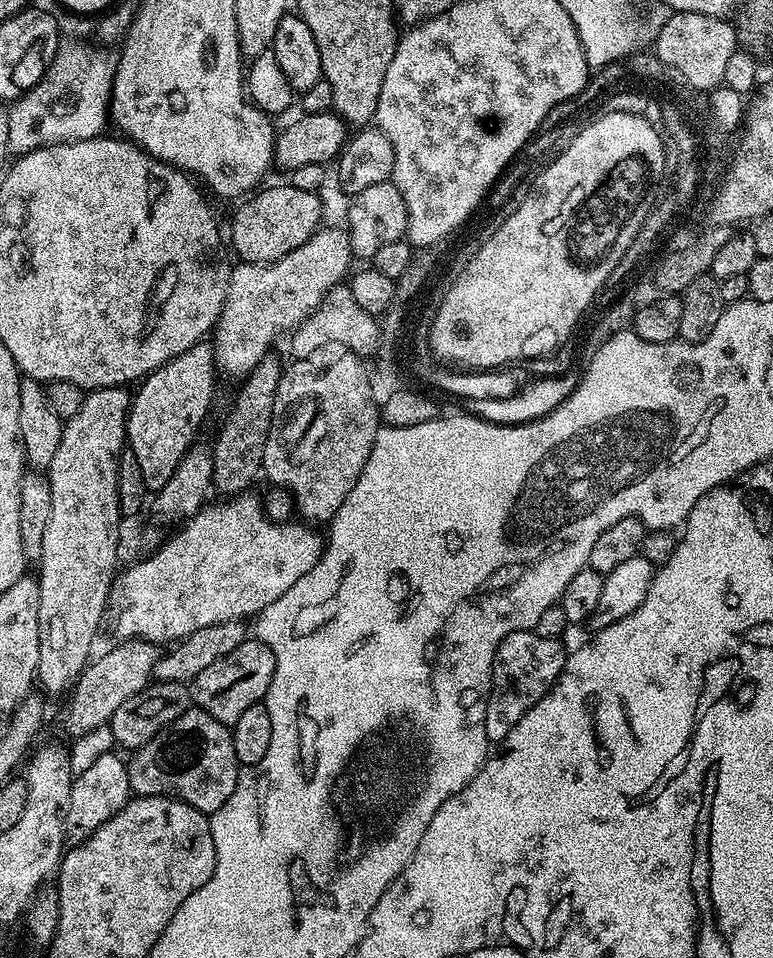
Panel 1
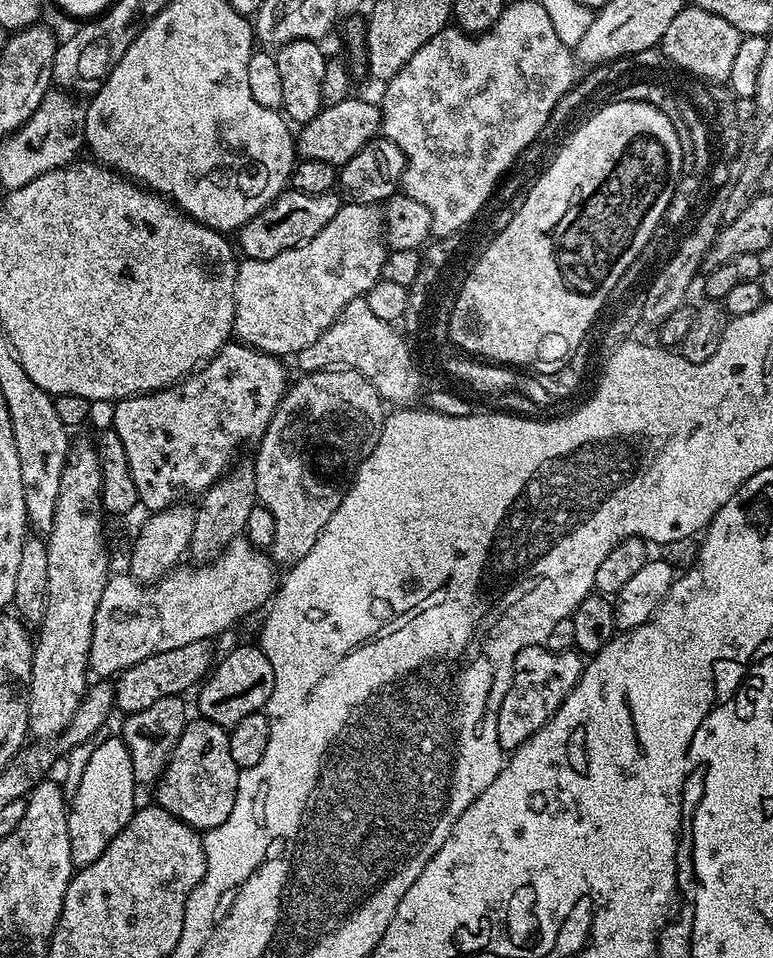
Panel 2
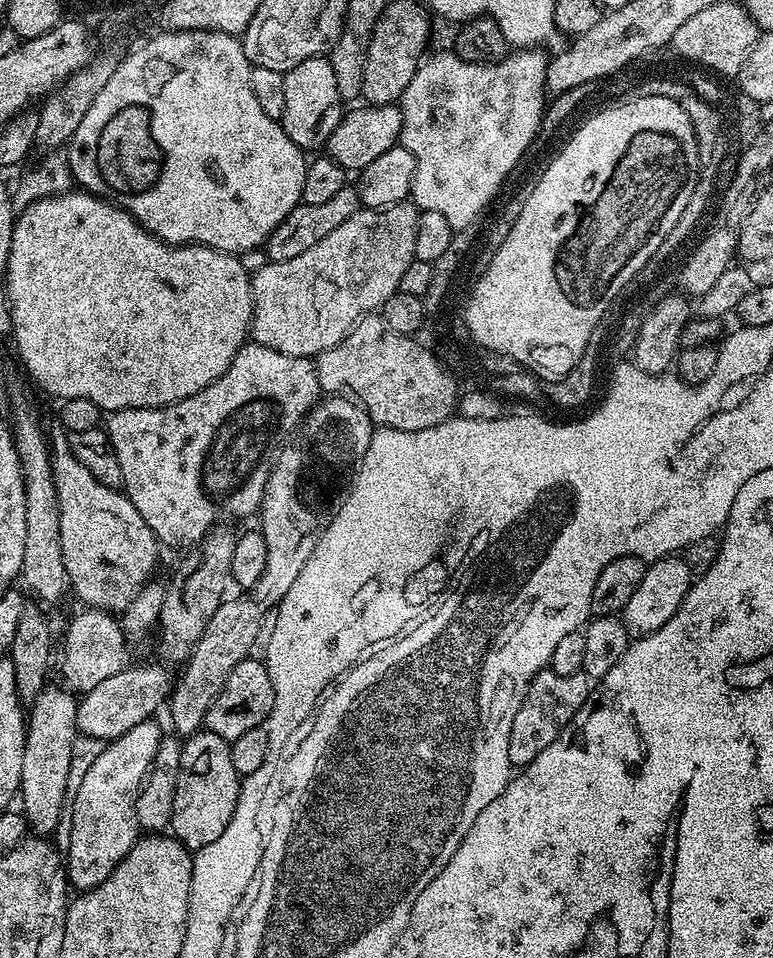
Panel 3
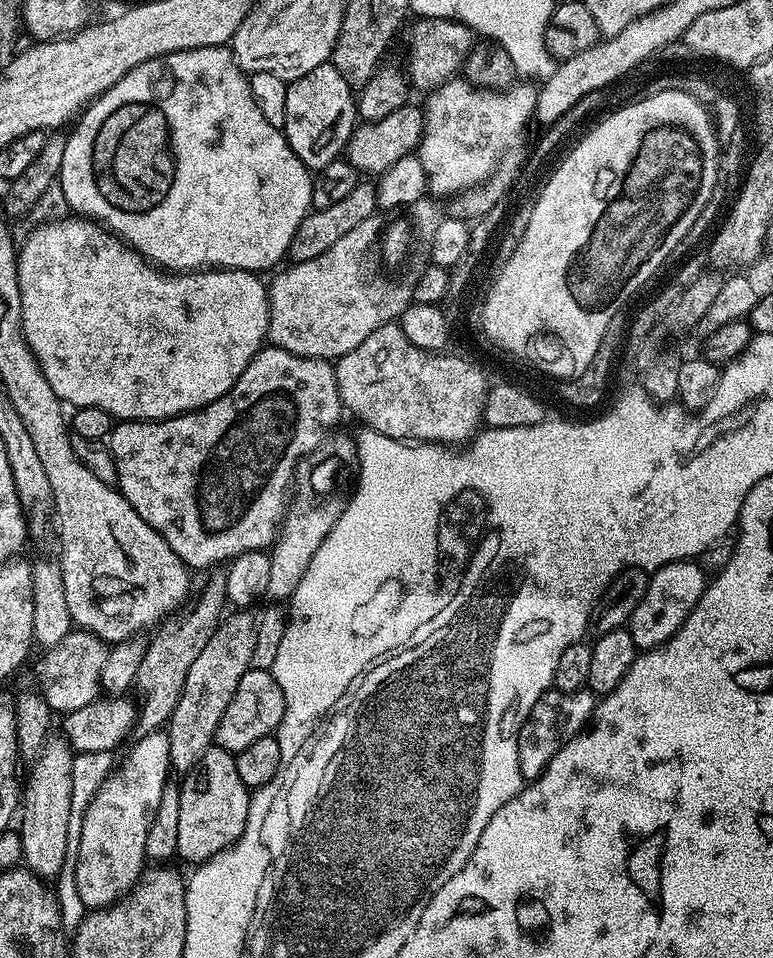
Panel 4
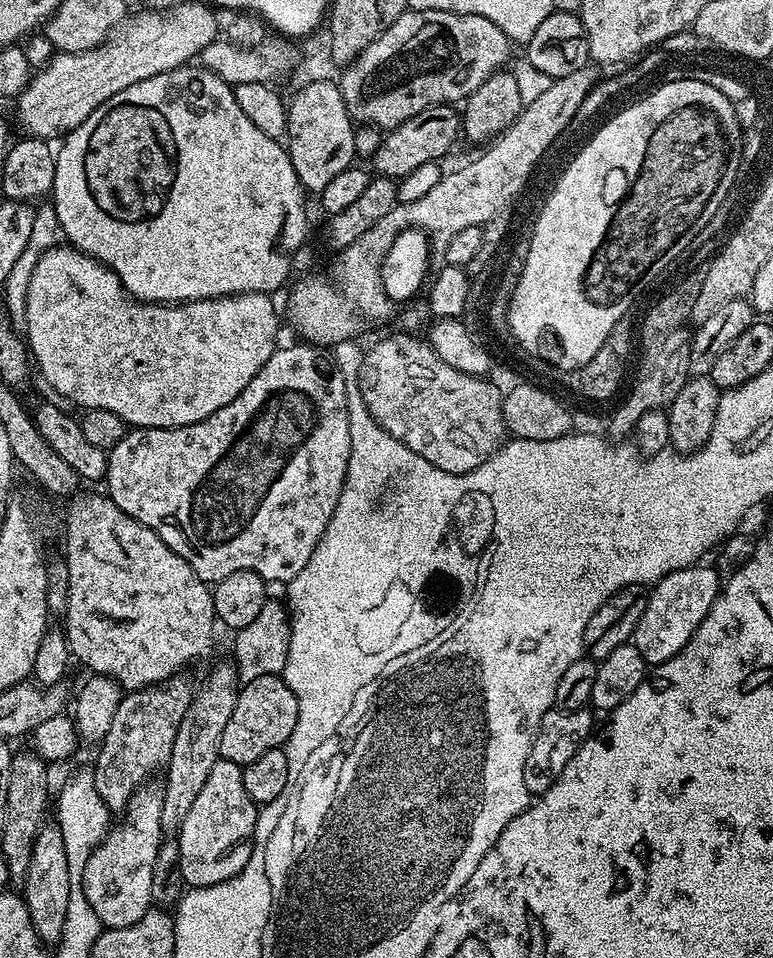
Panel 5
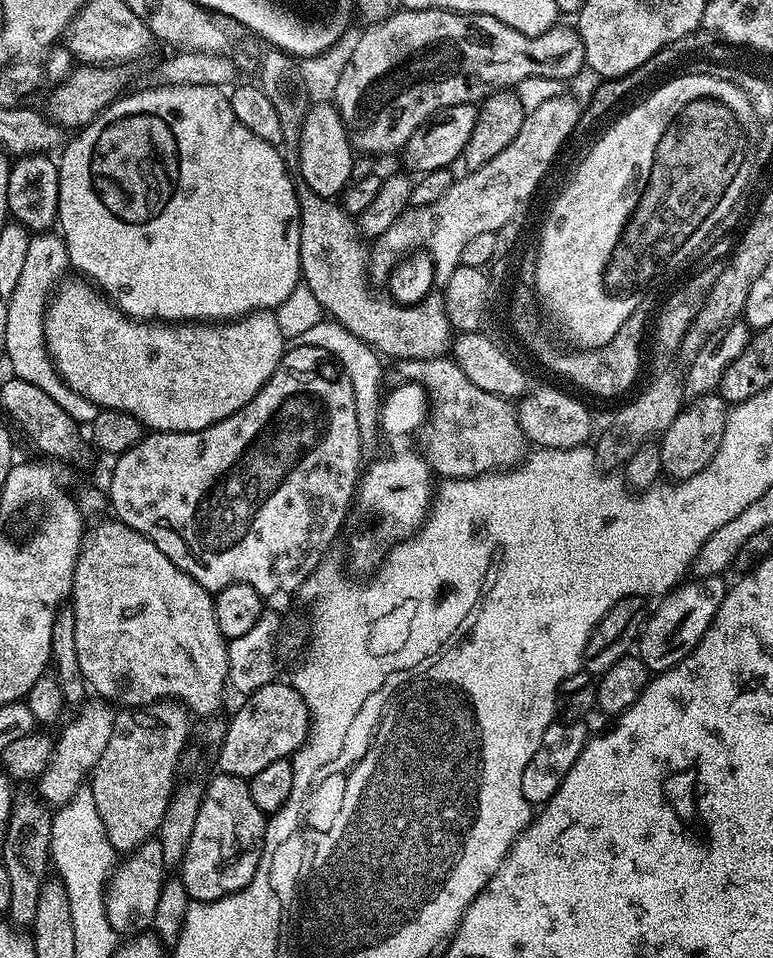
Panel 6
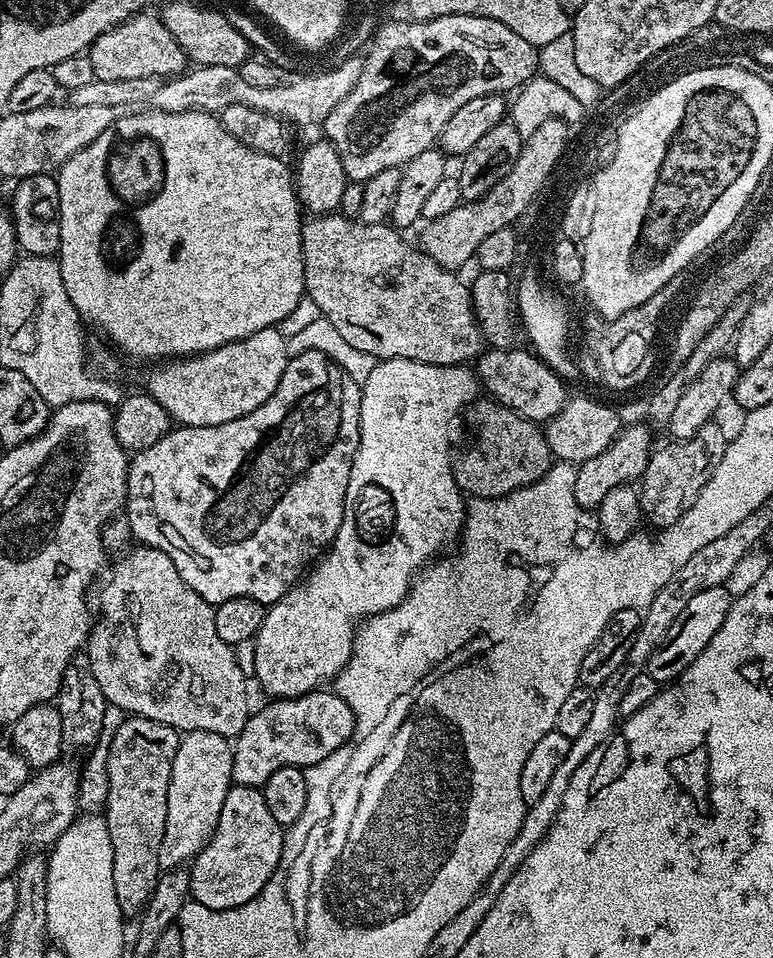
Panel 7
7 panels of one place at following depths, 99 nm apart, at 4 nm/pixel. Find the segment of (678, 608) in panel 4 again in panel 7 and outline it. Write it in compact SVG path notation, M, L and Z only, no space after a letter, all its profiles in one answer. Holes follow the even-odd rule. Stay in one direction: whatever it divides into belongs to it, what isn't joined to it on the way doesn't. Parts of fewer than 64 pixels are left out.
M724 586L698 590L698 594L690 598L690 603L682 609L682 614L674 618L674 626L666 630L666 638L662 638L658 650L650 654L646 669L650 678L654 678L662 686L674 681L682 674L682 670L686 670L686 666L690 666L690 662L694 662L694 658L698 658L698 654L702 654L702 650L706 650L706 642L710 642L710 638L718 634L718 626L726 622L726 614L734 599L733 593L728 593L728 590Z

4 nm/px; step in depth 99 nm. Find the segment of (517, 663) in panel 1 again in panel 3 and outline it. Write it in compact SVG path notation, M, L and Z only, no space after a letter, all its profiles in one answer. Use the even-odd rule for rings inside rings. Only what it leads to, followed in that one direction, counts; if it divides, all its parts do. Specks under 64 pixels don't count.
M541 670L533 676L531 683L526 686L524 699L514 714L514 722L510 730L510 762L513 769L526 767L558 734L568 725L570 718L578 714L578 710L588 701L590 678L583 672L575 672L569 676L556 674L551 670Z

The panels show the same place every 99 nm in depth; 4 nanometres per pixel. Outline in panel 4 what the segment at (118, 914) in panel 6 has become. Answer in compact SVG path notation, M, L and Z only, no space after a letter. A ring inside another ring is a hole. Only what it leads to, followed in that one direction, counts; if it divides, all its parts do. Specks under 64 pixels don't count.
M164 730L147 732L139 738L141 740L133 746L124 765L121 768L119 765L109 775L84 812L82 838L78 842L76 855L76 885L82 897L108 896L111 892L127 893L145 871L148 824L154 822L154 814L162 802L162 790L170 783L170 738Z

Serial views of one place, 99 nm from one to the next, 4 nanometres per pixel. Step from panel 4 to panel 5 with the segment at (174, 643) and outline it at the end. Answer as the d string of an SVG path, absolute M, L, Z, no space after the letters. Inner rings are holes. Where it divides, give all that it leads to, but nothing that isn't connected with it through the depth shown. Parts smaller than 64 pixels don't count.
M177 674L152 684L149 688L140 688L137 692L121 695L120 705L114 713L114 722L110 722L110 730L106 730L104 739L99 741L96 764L91 765L94 786L98 786L98 794L102 796L102 802L106 802L109 813L123 813L131 805L141 785L151 781L148 779L156 771L157 775L167 765L170 750L174 750L174 734L178 734L178 725L182 722L186 710L190 708L193 695L194 684L191 684L184 674Z

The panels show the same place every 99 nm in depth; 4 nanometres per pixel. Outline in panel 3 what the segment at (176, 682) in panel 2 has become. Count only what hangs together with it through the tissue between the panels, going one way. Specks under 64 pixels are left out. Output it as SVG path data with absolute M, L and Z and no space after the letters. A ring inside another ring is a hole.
M133 663L118 674L110 674L110 678L98 682L94 690L83 693L76 706L77 729L83 735L107 742L126 734L126 730L134 730L134 726L142 721L153 719L157 715L155 712L169 703L174 687L174 676L164 669L167 667L163 663L155 663Z

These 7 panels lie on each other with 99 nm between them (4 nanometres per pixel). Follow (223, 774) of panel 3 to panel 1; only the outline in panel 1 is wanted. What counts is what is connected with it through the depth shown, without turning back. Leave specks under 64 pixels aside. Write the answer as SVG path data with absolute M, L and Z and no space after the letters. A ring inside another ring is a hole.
M189 706L177 720L167 724L157 736L150 738L150 742L135 749L131 756L132 760L127 761L128 781L136 796L173 796L205 814L216 812L226 798L234 794L234 786L242 771L242 765L234 754L231 727L195 706Z

